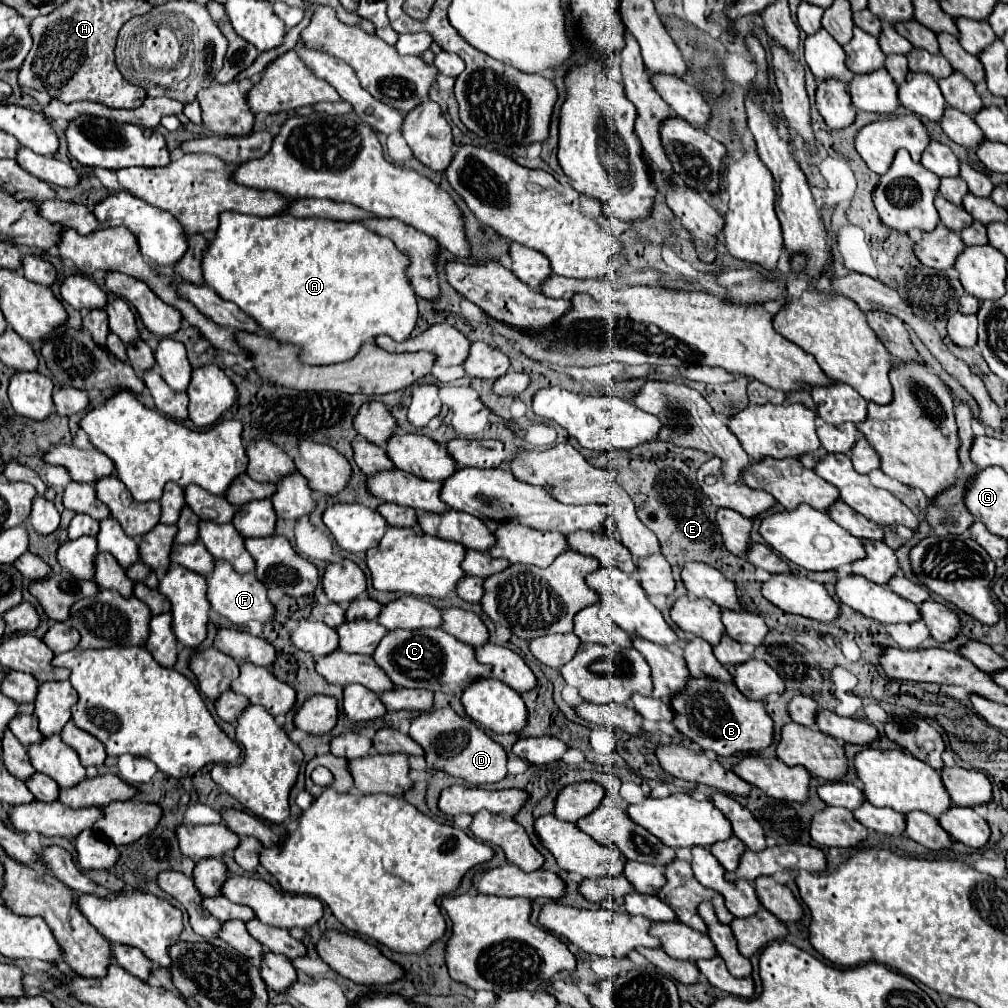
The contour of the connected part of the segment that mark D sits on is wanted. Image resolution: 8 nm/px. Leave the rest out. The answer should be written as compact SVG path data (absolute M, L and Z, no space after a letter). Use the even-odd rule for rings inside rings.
M433 709L423 713L411 721L409 735L425 749L425 761L429 767L437 771L451 773L453 777L461 777L473 785L497 783L507 775L507 753L495 743L483 729L479 729L471 719L459 717L453 709ZM461 739L467 739L461 749Z

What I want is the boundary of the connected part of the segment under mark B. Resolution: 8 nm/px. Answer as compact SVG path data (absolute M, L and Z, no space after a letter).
M691 677L687 689L671 699L671 709L675 713L673 725L687 739L723 757L733 753L759 753L767 749L775 737L773 721L763 703L743 697L733 683Z

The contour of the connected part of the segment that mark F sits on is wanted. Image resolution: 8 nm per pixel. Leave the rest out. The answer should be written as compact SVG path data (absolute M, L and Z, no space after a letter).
M219 559L219 561L215 561L215 569L207 577L207 583L209 583L207 599L213 607L213 611L227 617L233 625L245 627L249 621L259 621L259 623L265 625L265 623L271 623L275 619L277 609L267 597L267 587L263 587L261 581L253 573L243 573L241 575L229 563Z

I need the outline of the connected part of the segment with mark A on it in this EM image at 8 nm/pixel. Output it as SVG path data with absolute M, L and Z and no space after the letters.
M231 211L221 213L215 237L209 241L207 249L203 251L203 259L201 259L203 279L205 279L207 287L211 287L219 297L233 301L243 313L247 313L251 319L257 321L257 325L261 327L263 333L271 335L271 339L275 339L277 343L295 345L299 349L299 355L297 355L299 361L311 363L311 365L329 365L329 363L347 361L357 353L361 343L365 343L377 335L389 335L395 341L405 341L409 337L409 333L413 331L413 327L417 323L417 297L407 281L405 267L407 267L407 257L399 249L395 249L393 241L369 231L361 223L355 223L355 221L339 223L339 221L323 221L323 219L311 219L311 217L299 219L299 217L291 217L287 213L279 213L279 215L271 215L271 217L241 215L241 213L231 213Z

